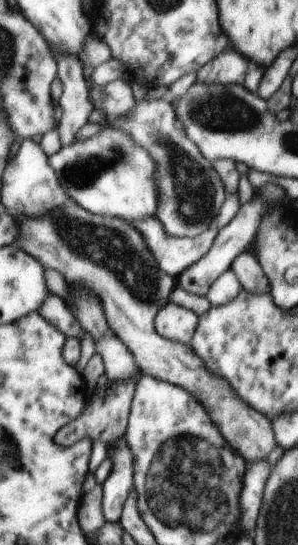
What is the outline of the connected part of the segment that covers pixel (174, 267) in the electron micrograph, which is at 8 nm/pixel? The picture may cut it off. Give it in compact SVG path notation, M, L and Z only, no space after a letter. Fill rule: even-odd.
M147 217L143 221L133 221L133 223L125 221L125 223L129 223L143 237L143 243L147 245L149 253L157 262L157 269L161 269L174 280L181 271L207 253L218 231L214 225L211 225L197 237L181 238L165 235L157 217Z

